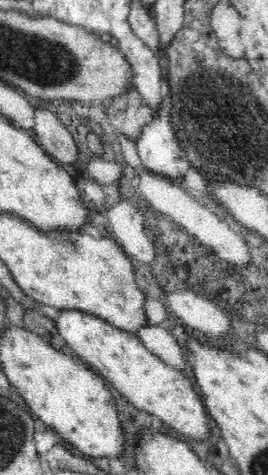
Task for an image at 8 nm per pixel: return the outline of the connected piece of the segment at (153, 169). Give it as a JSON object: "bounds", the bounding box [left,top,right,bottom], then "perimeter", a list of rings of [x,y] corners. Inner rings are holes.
{"bounds":[135,108,189,177],"perimeter":[[[163,108],[135,138],[145,171],[162,177],[184,177],[189,167],[183,148],[173,135],[169,110]]]}

